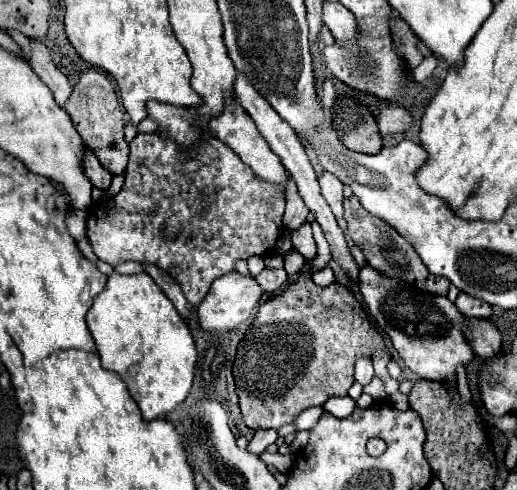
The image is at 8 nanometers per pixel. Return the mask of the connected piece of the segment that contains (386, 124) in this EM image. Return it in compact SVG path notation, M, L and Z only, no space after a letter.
M382 104L380 112L376 116L376 122L378 122L380 134L386 136L386 134L404 132L410 126L412 116L410 116L408 110L400 108L400 106L386 106L386 104Z

